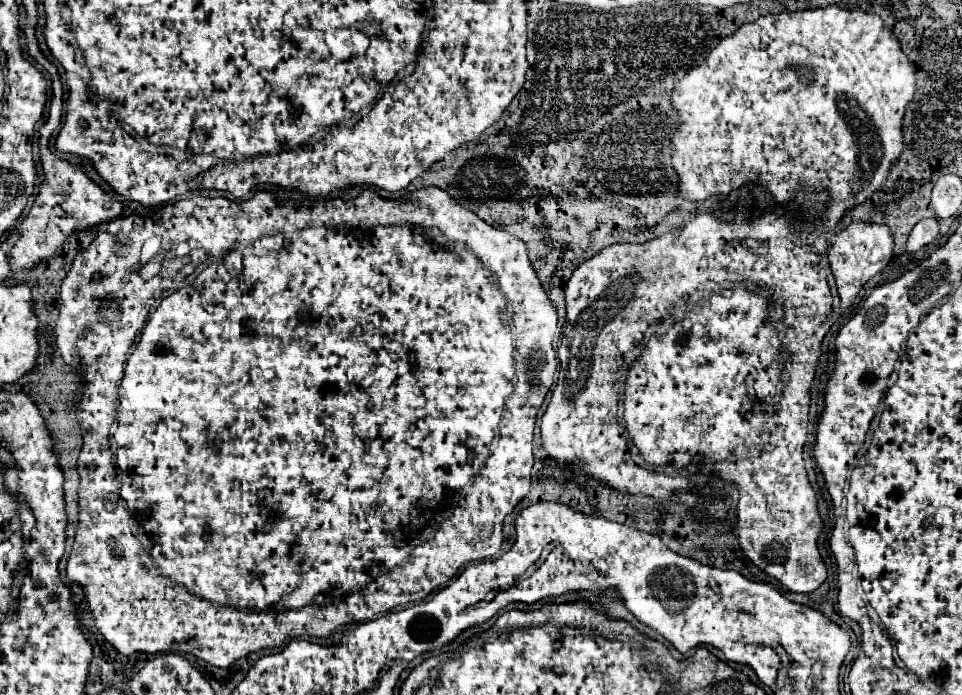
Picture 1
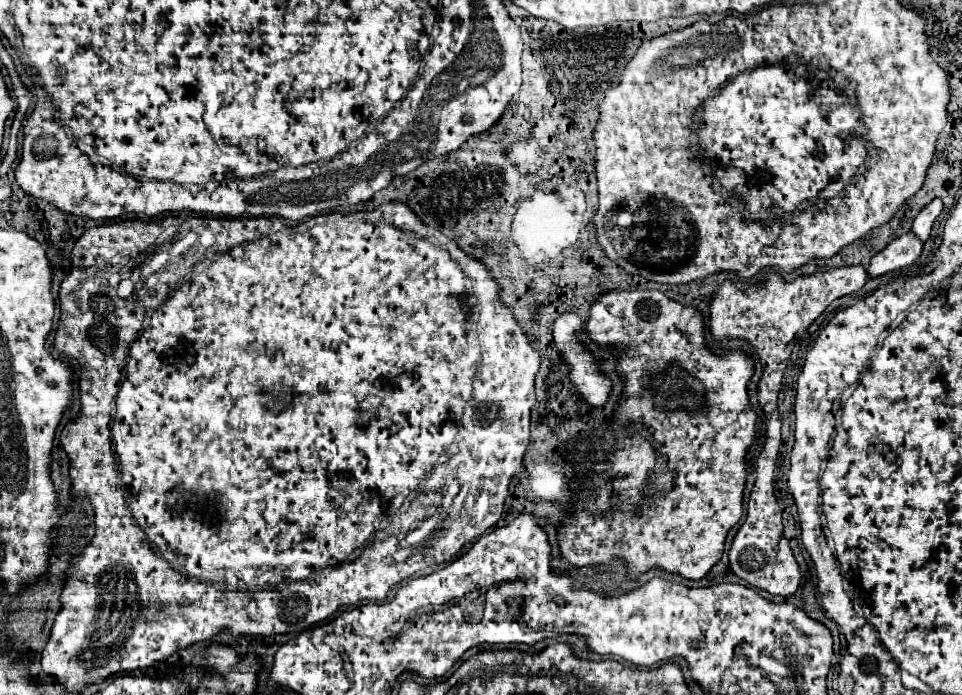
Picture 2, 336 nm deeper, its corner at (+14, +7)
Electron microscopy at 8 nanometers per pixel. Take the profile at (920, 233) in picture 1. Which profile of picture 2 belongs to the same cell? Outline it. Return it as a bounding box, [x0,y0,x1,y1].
[867,232,923,276]

